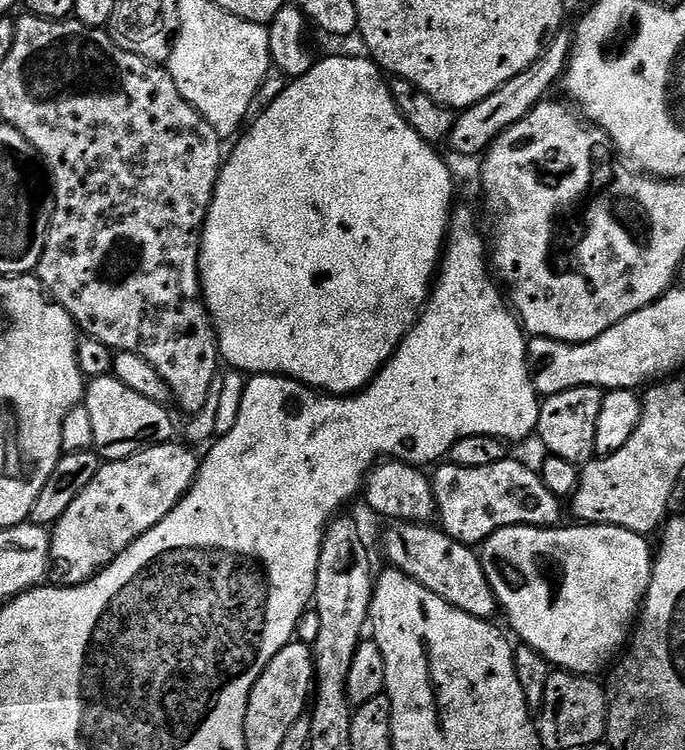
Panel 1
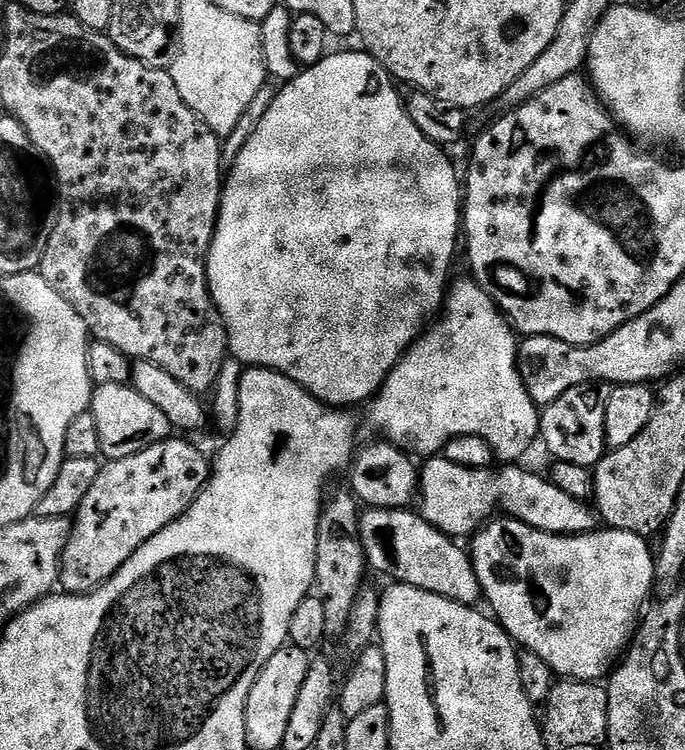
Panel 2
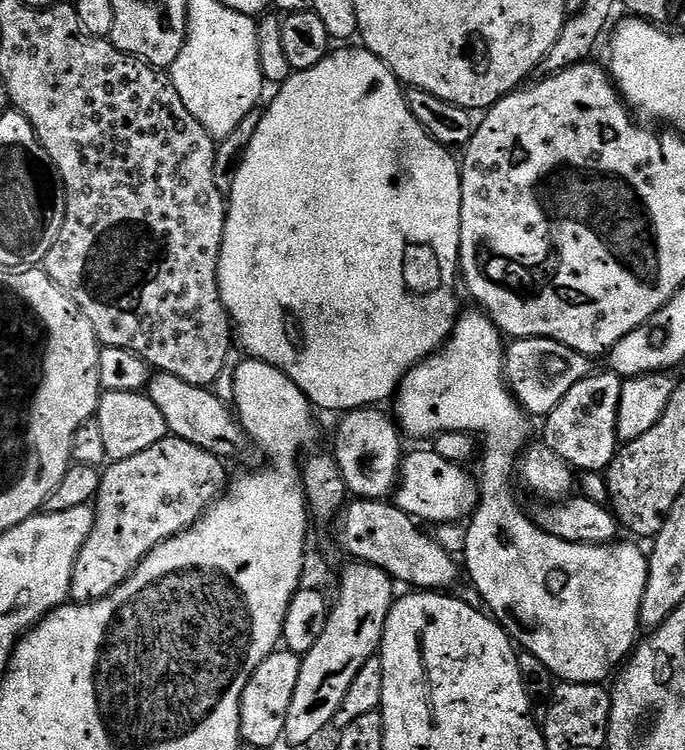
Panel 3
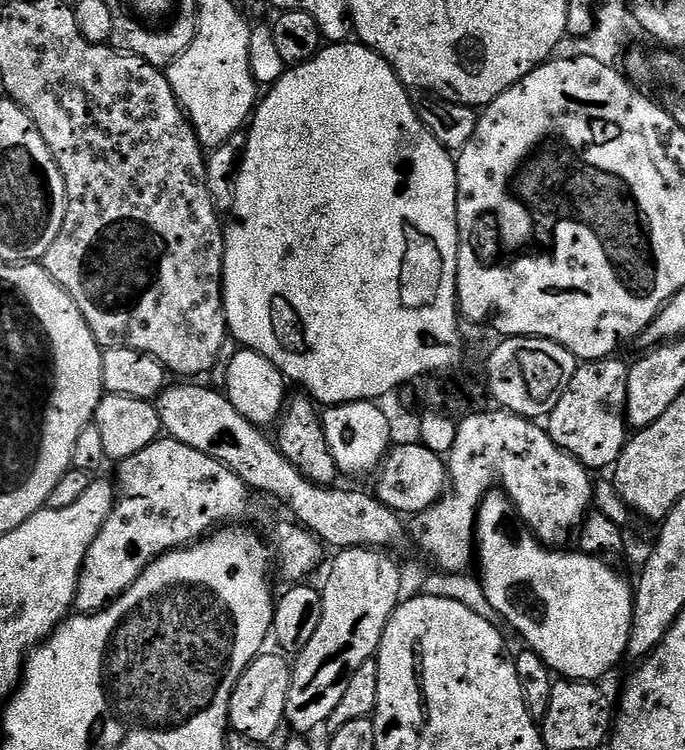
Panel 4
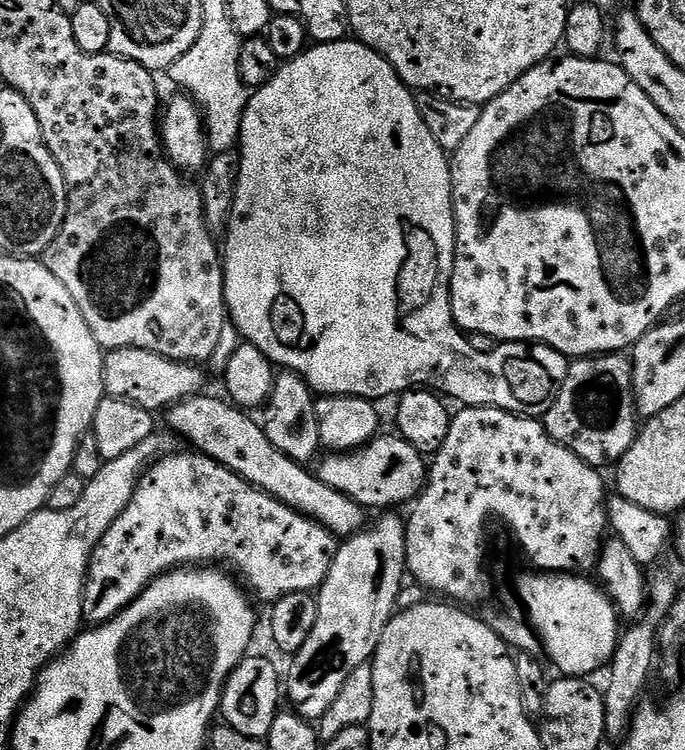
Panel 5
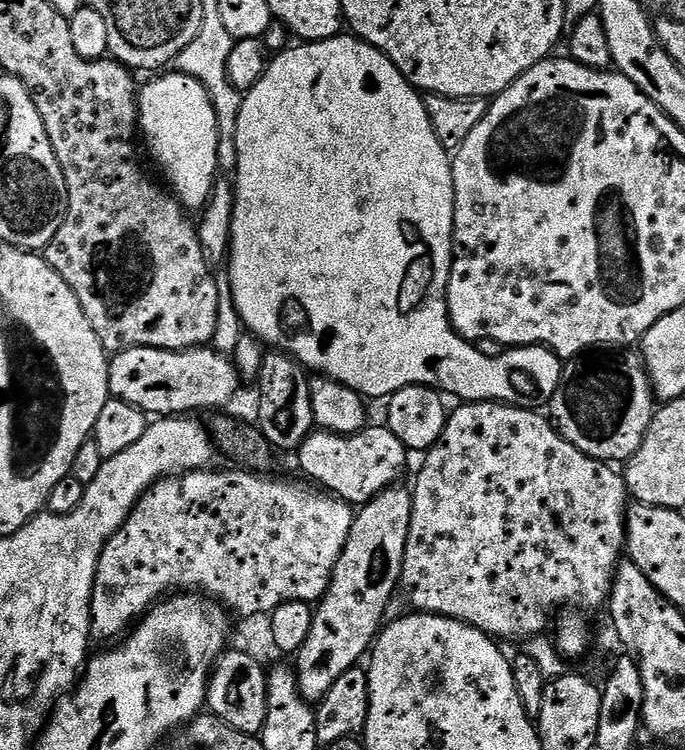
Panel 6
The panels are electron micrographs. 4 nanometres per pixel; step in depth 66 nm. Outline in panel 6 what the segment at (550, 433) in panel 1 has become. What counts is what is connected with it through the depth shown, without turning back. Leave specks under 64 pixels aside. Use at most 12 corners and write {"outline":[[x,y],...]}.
{"outline":[[643,355],[571,357],[550,405],[582,454],[627,462],[654,397]]}

